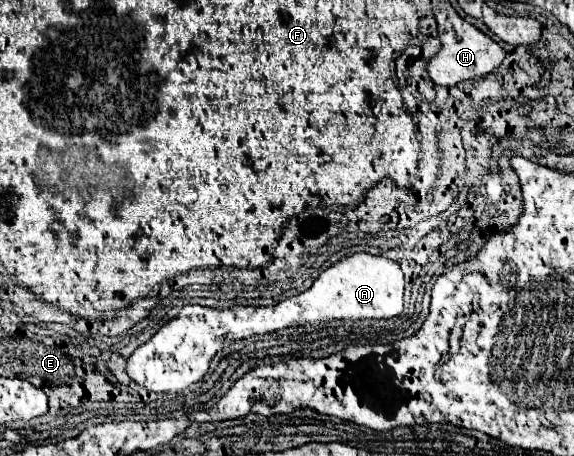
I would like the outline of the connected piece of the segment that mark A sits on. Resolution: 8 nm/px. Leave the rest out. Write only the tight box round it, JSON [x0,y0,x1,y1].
[127,253,403,391]

